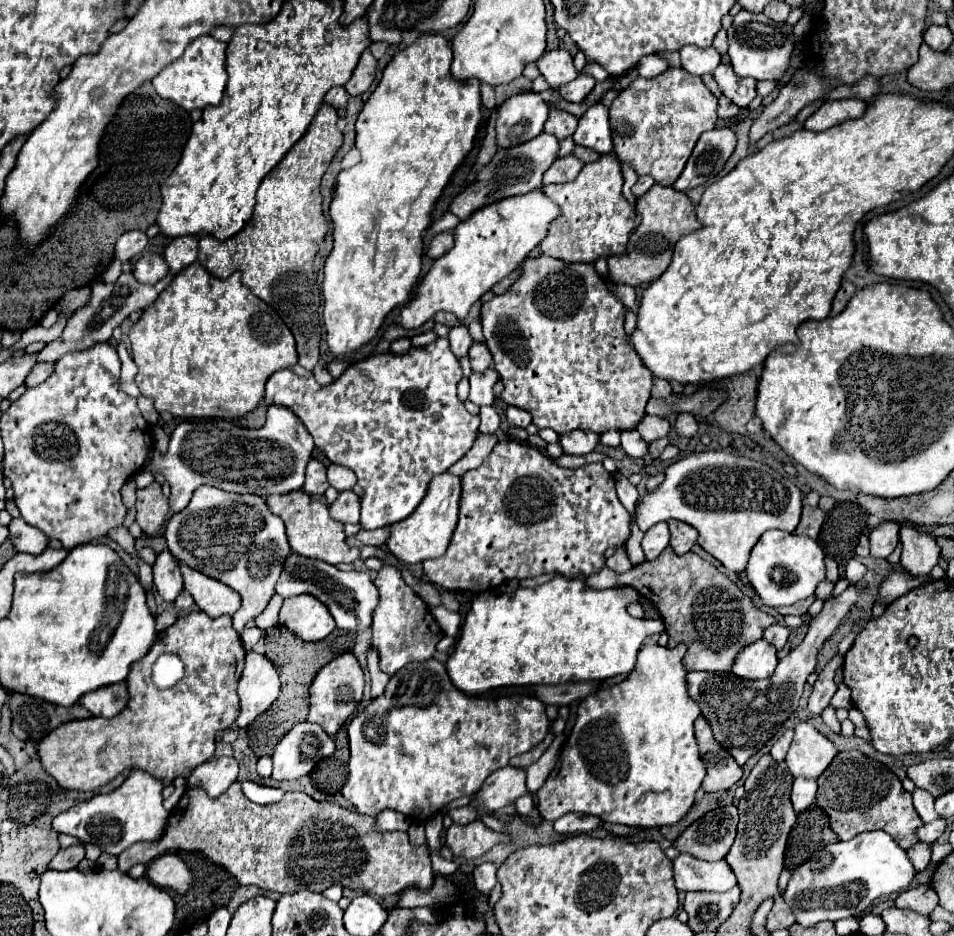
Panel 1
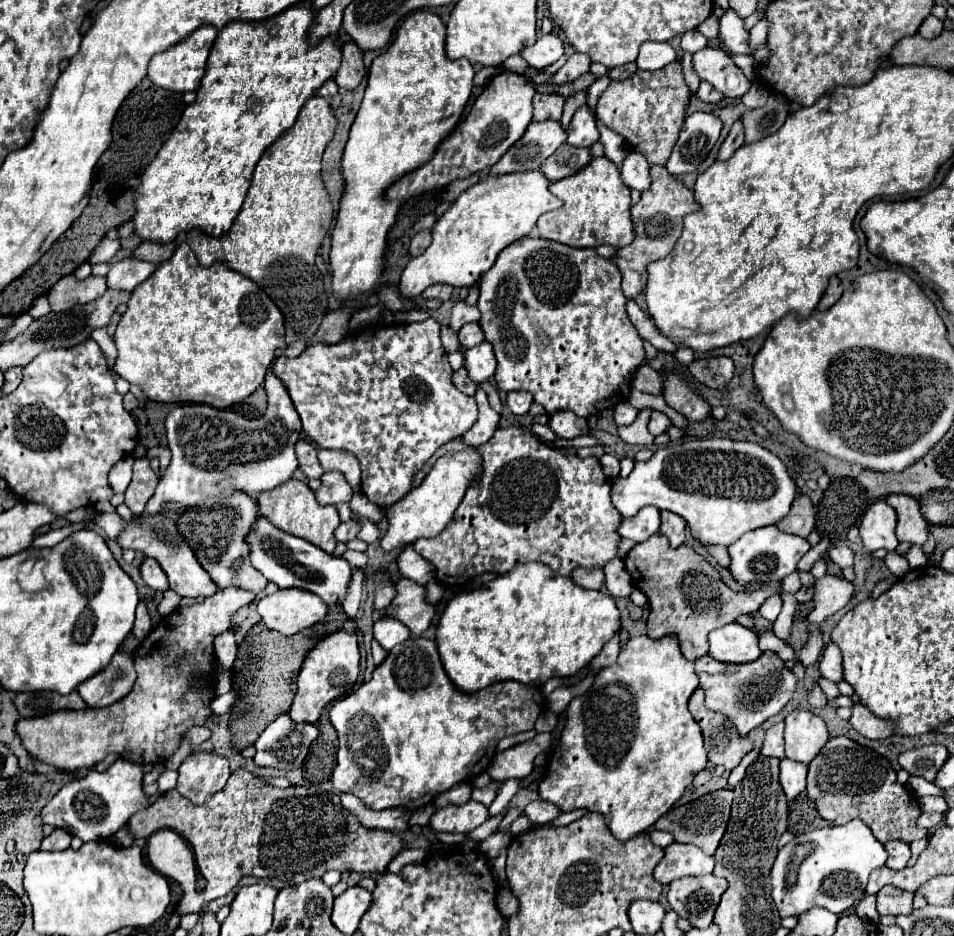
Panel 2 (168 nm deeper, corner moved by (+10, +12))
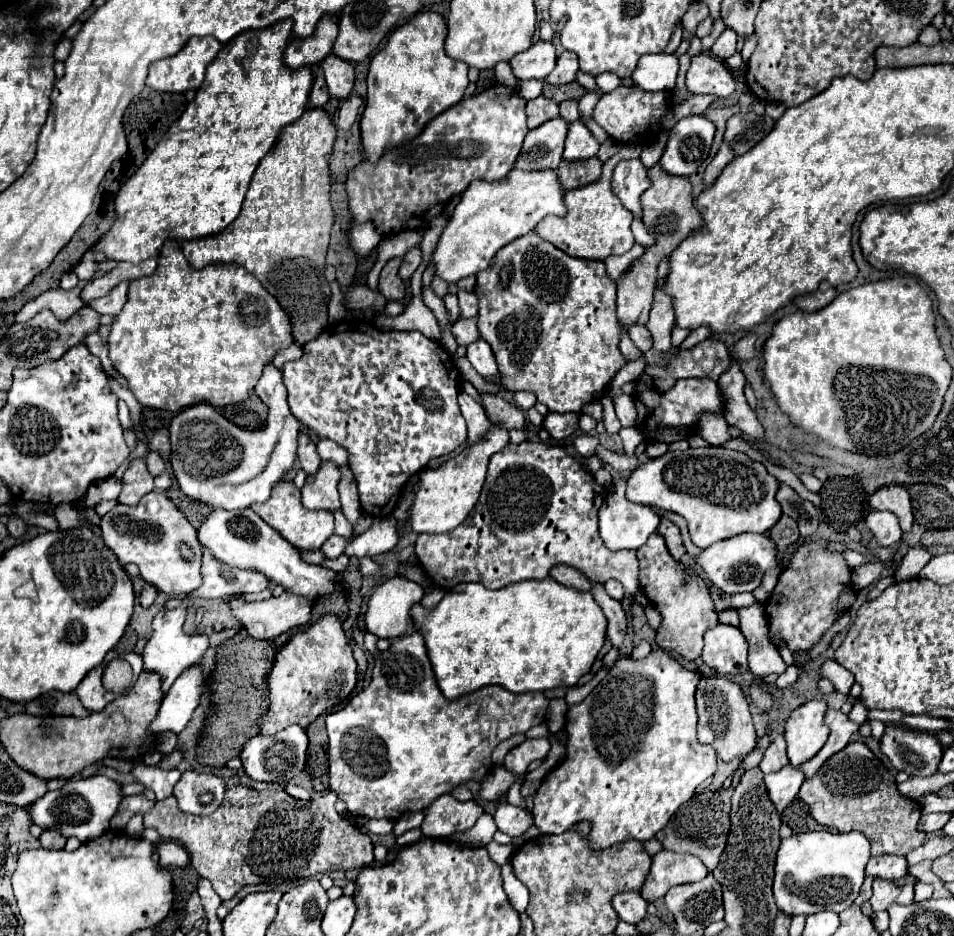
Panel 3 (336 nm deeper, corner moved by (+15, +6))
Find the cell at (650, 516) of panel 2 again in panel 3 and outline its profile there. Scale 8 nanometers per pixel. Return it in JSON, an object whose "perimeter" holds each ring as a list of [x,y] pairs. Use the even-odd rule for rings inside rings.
{"perimeter":[[[625,480],[614,484],[615,492],[607,496],[603,506],[599,508],[599,536],[603,538],[603,544],[617,552],[617,550],[637,550],[641,548],[647,538],[657,530],[659,526],[659,516],[653,508],[649,506],[639,506],[629,500],[625,500]]]}

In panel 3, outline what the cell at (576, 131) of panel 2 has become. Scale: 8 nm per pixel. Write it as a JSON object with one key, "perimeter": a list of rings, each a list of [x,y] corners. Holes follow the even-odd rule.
{"perimeter":[[[573,122],[569,126],[569,134],[567,134],[567,140],[565,140],[563,160],[567,160],[567,162],[587,160],[587,158],[597,156],[597,152],[599,152],[599,142],[589,132],[589,128],[583,126],[581,122]]]}

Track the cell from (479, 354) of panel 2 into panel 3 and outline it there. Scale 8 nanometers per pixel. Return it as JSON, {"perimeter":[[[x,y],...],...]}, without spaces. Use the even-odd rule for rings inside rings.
{"perimeter":[[[481,338],[467,346],[467,358],[469,358],[469,362],[473,364],[473,368],[475,368],[483,378],[495,376],[495,374],[499,372],[497,360],[495,360],[495,356],[493,356],[493,350],[491,350],[489,344],[487,344],[485,340],[481,340]]]}

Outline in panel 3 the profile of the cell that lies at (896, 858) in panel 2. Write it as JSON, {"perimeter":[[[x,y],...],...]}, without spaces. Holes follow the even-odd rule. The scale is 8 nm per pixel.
{"perimeter":[[[873,856],[867,862],[865,874],[873,876],[873,878],[899,880],[907,874],[907,860],[905,860],[905,856]]]}

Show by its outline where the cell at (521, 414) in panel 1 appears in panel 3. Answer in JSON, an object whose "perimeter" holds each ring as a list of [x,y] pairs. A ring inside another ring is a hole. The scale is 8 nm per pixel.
{"perimeter":[[[515,392],[515,404],[521,408],[521,410],[529,410],[533,408],[537,402],[537,398],[529,392]]]}

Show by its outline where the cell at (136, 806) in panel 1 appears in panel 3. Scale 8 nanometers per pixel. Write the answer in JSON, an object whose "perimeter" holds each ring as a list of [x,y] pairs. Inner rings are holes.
{"perimeter":[[[93,776],[75,782],[67,782],[61,790],[47,792],[43,798],[35,800],[27,812],[31,822],[43,830],[59,830],[65,838],[77,836],[79,840],[95,840],[109,828],[109,820],[117,812],[121,802],[121,786],[107,776]]]}

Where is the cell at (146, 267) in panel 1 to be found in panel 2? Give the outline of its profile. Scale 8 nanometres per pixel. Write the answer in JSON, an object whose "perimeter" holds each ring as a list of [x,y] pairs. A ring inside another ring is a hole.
{"perimeter":[[[126,256],[124,260],[116,262],[108,272],[108,288],[114,290],[134,290],[142,280],[146,280],[156,270],[156,264],[146,260]]]}

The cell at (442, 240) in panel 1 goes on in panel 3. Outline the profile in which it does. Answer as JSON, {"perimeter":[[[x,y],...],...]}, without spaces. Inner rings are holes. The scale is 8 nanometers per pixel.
{"perimeter":[[[415,246],[415,248],[411,248],[411,250],[403,256],[403,264],[401,264],[399,276],[401,276],[403,280],[411,278],[411,274],[417,270],[417,266],[419,266],[419,264],[421,264],[421,248],[419,248],[419,246]]]}

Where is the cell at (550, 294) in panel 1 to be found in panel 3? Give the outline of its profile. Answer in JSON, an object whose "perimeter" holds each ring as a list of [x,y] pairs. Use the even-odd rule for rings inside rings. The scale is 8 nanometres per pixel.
{"perimeter":[[[531,230],[493,256],[489,268],[477,274],[475,292],[479,294],[477,328],[495,352],[505,390],[533,392],[537,402],[543,402],[551,412],[581,412],[583,404],[603,396],[615,372],[625,364],[619,352],[615,282],[607,276],[603,262],[573,258]]]}

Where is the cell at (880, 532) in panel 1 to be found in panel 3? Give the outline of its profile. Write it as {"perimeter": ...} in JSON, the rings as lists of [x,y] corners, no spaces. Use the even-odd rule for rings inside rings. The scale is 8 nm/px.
{"perimeter":[[[871,510],[865,518],[867,526],[871,528],[871,532],[875,534],[875,538],[879,540],[881,546],[891,546],[895,542],[901,540],[903,532],[901,532],[901,526],[899,526],[899,520],[893,512],[877,512],[877,510]]]}

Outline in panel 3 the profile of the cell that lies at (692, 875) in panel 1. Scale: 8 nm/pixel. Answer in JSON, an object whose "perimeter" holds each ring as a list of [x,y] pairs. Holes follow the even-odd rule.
{"perimeter":[[[661,850],[653,856],[651,872],[643,882],[641,896],[647,902],[655,902],[657,898],[663,898],[671,886],[699,882],[705,876],[707,876],[707,868],[697,856]]]}

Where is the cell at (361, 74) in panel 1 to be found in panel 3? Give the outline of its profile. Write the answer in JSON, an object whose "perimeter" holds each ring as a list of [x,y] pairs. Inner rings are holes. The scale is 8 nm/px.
{"perimeter":[[[329,54],[323,62],[321,62],[321,70],[329,88],[329,94],[333,98],[345,100],[351,90],[353,90],[353,82],[355,82],[355,70],[353,64],[347,60],[341,60],[333,54]]]}

